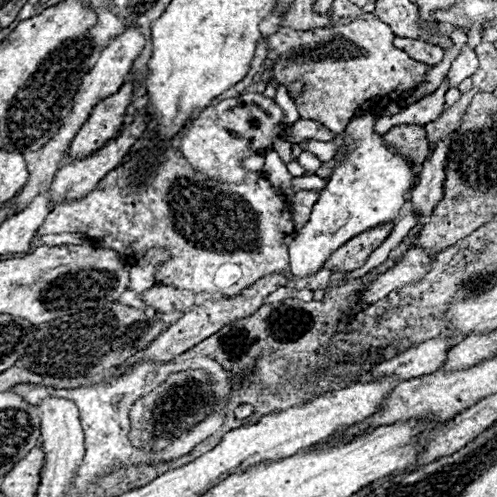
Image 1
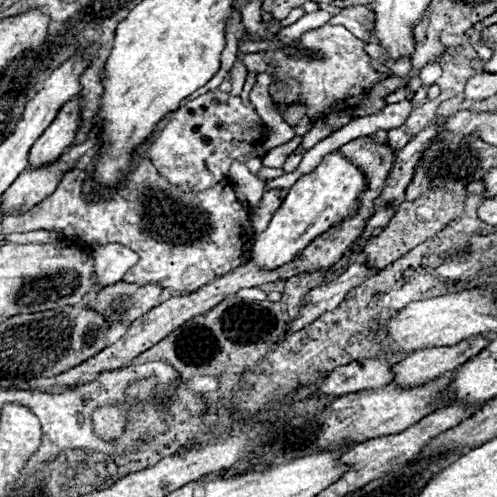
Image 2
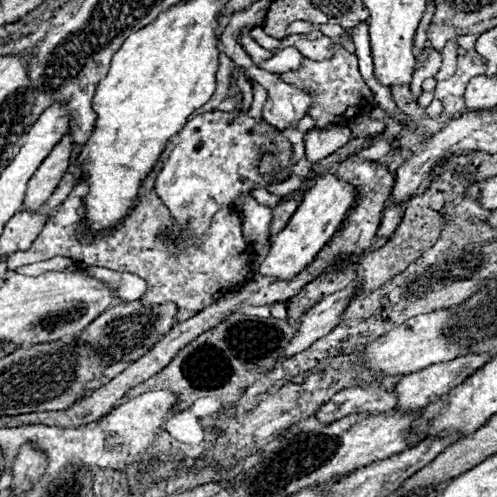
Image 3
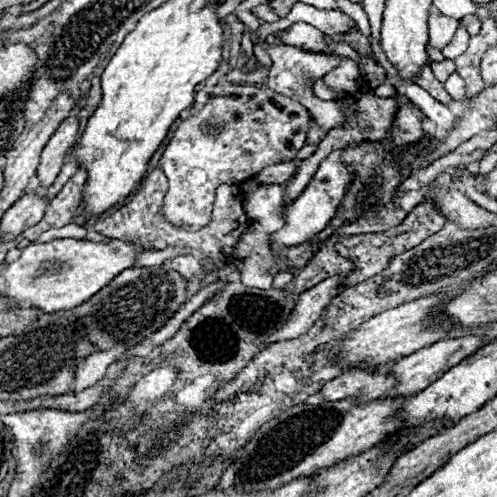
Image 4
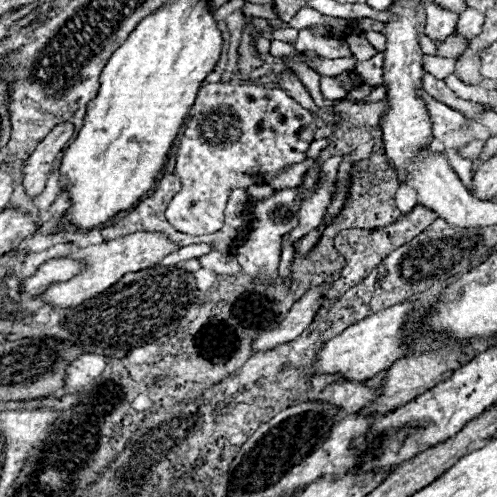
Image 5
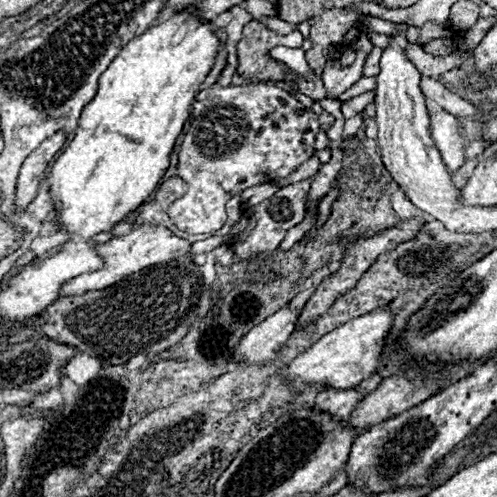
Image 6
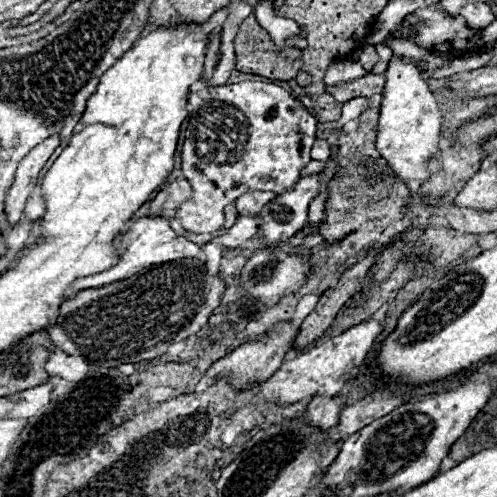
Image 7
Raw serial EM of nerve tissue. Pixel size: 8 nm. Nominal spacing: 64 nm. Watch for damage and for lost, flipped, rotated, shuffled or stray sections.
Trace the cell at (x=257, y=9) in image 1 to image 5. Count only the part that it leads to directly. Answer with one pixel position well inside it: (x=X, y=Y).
(x=149, y=84)

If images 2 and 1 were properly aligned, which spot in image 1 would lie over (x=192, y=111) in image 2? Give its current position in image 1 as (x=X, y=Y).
(x=227, y=109)

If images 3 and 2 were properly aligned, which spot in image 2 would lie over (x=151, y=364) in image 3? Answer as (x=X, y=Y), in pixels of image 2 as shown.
(x=141, y=339)

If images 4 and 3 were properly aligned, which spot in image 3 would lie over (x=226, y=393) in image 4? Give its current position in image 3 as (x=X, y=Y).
(x=216, y=421)

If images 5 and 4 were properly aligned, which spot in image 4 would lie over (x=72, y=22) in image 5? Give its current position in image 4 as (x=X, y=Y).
(x=73, y=25)

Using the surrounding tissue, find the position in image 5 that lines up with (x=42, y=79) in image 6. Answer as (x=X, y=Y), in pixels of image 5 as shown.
(x=44, y=77)

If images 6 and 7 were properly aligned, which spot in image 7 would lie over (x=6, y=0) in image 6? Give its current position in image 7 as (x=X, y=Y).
(x=9, y=0)

